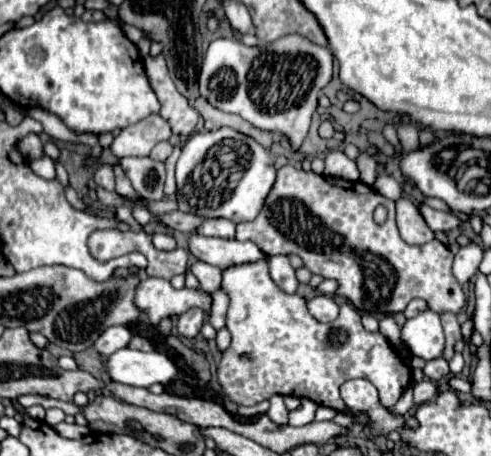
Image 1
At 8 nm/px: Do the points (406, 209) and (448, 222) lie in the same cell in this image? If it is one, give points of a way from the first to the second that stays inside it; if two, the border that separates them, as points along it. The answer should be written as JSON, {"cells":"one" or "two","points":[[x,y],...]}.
{"cells":"two","points":[[417,203],[419,213],[421,213],[423,219],[425,219],[425,223],[427,223],[427,225],[434,232]]}

